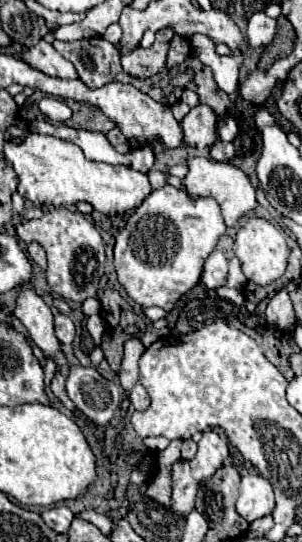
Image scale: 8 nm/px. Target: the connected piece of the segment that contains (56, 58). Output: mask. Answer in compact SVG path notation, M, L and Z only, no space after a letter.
M39 41L35 47L27 49L21 57L29 65L33 65L35 69L39 69L39 71L43 71L43 73L47 73L51 77L77 79L77 71L73 67L73 63L67 61L61 53L57 53L53 49L53 45L49 45L47 41Z

